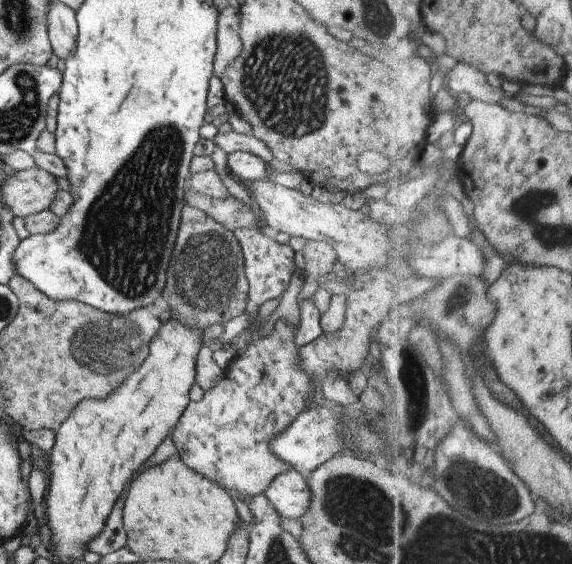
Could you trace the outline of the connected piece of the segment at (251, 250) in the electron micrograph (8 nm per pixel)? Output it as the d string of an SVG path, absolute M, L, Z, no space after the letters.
M236 228L232 231L238 240L242 255L245 278L247 279L247 302L244 312L251 315L248 326L252 326L255 320L258 320L256 313L258 307L263 301L272 298L280 298L286 291L290 275L296 269L294 265L294 253L289 244L280 244L275 240L270 240L262 231L252 230L250 228Z

